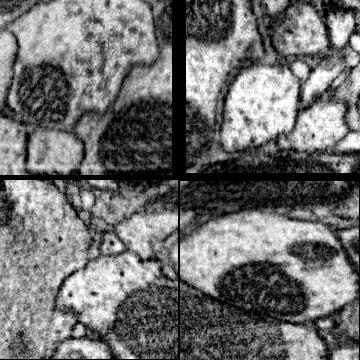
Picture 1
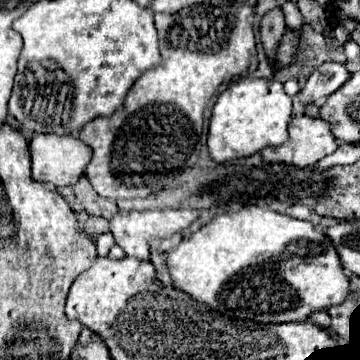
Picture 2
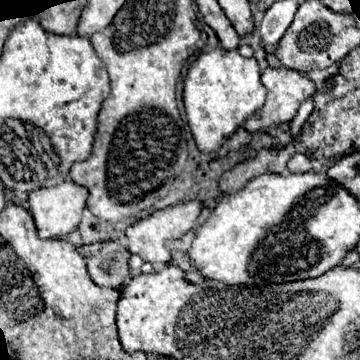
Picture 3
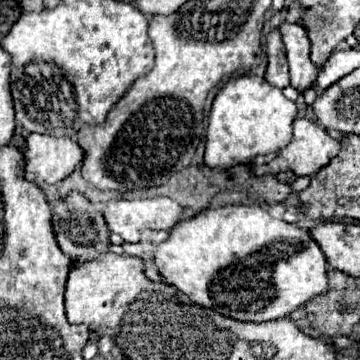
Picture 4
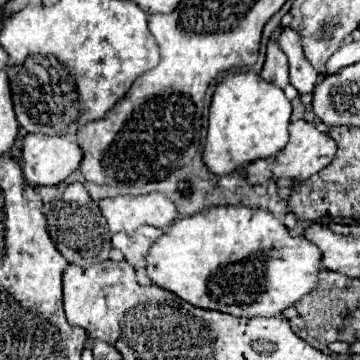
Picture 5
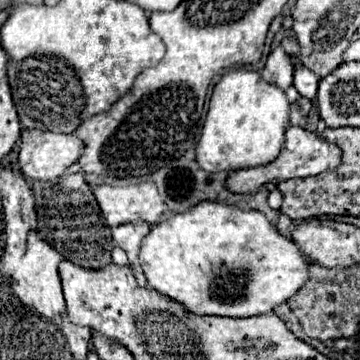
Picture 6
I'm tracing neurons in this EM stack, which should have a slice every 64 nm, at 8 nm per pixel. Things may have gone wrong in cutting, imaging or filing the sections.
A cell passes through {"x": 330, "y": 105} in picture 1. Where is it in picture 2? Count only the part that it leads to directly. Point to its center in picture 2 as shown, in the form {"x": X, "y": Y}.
{"x": 310, "y": 142}

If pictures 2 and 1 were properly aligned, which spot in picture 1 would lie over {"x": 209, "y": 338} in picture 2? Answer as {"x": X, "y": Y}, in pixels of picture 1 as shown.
{"x": 205, "y": 326}

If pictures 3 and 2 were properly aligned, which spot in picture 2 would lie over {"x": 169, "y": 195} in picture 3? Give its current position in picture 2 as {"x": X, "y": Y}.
{"x": 165, "y": 192}

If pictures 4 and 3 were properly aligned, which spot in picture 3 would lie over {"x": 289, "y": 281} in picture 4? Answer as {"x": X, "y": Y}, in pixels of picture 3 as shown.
{"x": 321, "y": 232}

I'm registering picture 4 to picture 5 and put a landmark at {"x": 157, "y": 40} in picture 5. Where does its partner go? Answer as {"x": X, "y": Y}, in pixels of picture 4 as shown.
{"x": 157, "y": 42}

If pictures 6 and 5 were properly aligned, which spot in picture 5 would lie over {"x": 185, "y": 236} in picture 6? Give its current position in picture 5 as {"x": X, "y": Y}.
{"x": 193, "y": 237}

